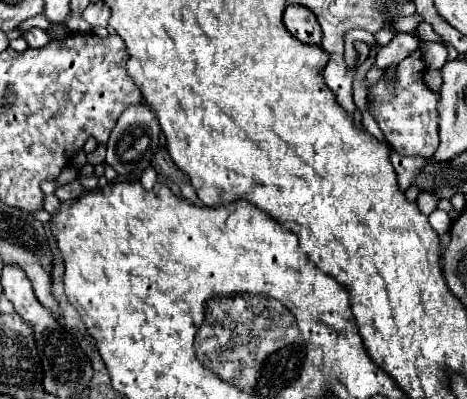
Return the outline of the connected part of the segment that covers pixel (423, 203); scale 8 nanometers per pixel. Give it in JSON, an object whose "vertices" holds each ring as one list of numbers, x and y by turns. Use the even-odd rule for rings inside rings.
{"vertices":[[422,193,422,195,416,199,416,205,418,205,418,209,420,209,424,215,430,215,430,213,436,209,436,201,438,201,436,195,432,195,432,193]]}

